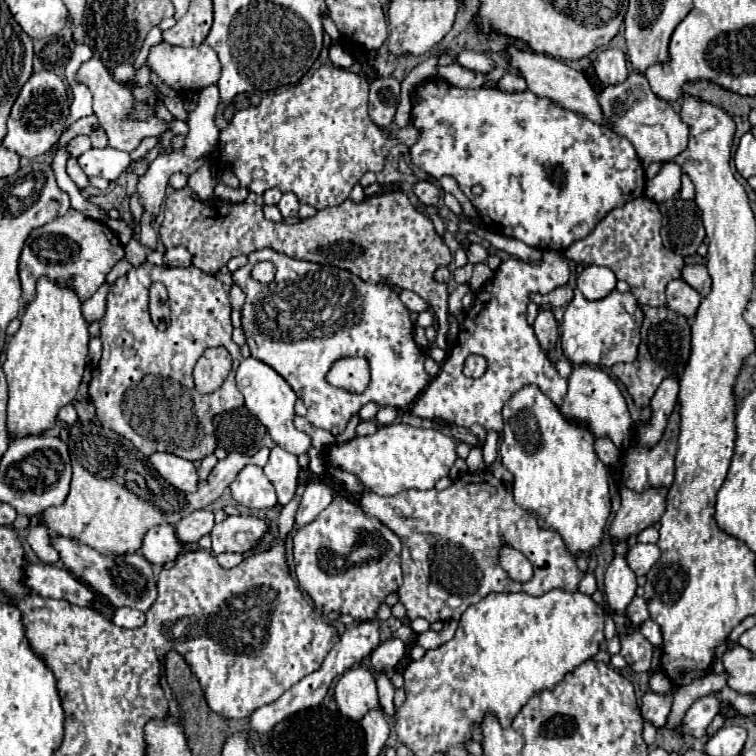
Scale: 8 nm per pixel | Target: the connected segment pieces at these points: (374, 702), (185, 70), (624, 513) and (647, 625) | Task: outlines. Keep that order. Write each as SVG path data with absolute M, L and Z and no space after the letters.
M364 666L348 668L338 680L334 696L340 712L350 720L362 720L366 712L380 708L374 676Z
M160 42L150 48L148 54L148 68L174 92L178 94L196 94L206 86L216 84L220 78L220 62L216 52L208 48L208 44L192 46L192 48L182 48L182 46L172 46L166 42Z
M646 488L644 492L620 492L622 506L610 526L610 536L636 536L660 520L666 510L668 488Z
M644 620L644 622L640 624L640 632L644 634L644 638L646 638L652 646L660 648L660 640L662 640L662 636L660 636L660 626L658 626L656 622L652 622L652 620Z

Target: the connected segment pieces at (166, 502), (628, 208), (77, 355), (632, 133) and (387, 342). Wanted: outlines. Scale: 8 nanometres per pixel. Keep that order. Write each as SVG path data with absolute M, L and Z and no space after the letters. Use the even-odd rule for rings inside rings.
M76 422L70 426L68 448L74 468L70 494L62 506L46 508L42 516L48 528L52 528L58 536L76 538L104 556L138 552L148 528L158 524L176 524L194 510L206 508L224 492L224 488L228 488L246 464L256 464L262 468L268 462L270 452L266 446L252 456L232 452L214 466L208 480L200 482L196 492L186 494L170 486L130 440L102 428L98 422L88 422L82 426Z
M640 196L636 200L630 200L622 208L612 210L586 238L572 244L564 254L568 260L590 266L608 266L618 280L628 282L632 294L640 304L648 306L666 306L666 284L670 280L680 278L684 268L684 258L666 250L662 246L660 238L660 226L662 226L662 214L658 204L648 198Z
M40 278L36 286L36 298L26 306L22 316L20 330L10 338L6 348L6 362L2 364L6 380L8 380L8 432L12 438L22 438L30 434L46 432L54 426L58 410L70 402L74 402L78 386L82 382L82 372L86 368L88 354L88 322L82 318L82 302L76 292L68 286L58 286L48 278Z
M630 72L622 84L606 86L598 94L598 102L604 116L610 120L612 130L632 142L644 168L648 168L652 162L674 160L688 144L688 126L680 120L680 114L654 94L648 80L638 72Z
M270 248L252 252L248 256L248 264L232 272L232 280L246 294L246 302L242 306L242 330L246 334L246 344L250 346L252 356L272 366L292 386L298 398L304 400L308 408L306 420L314 428L324 428L336 436L344 432L352 414L360 412L360 408L366 402L378 402L382 406L398 406L404 410L428 386L430 376L424 370L426 354L414 344L414 336L412 336L414 324L410 320L410 312L400 302L398 294L384 282L366 284L348 270L322 266L316 262L292 260L288 256L280 256L278 252L272 252ZM262 260L268 260L276 266L276 276L270 284L260 284L250 274L252 266ZM340 356L368 358L372 380L362 394L352 394L352 392L334 388L324 380L328 368L332 366L332 360L338 360Z

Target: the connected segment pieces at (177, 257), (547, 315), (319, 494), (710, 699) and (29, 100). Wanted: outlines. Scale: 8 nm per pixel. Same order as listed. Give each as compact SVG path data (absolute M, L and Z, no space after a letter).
M176 246L166 250L164 254L164 264L166 266L190 266L190 252L184 246Z
M540 310L538 318L534 322L534 332L536 332L536 338L538 338L544 352L548 352L550 348L556 346L556 342L558 342L558 324L556 324L554 314L550 310Z
M310 482L302 494L302 500L296 510L296 526L302 528L310 524L330 502L332 502L332 488L324 482Z
M716 692L704 696L704 698L698 698L686 712L678 730L695 738L702 738L707 735L706 728L712 722L712 718L720 712L720 706L722 704L720 704Z
M52 70L34 72L30 76L30 80L24 84L24 88L20 90L20 94L12 106L4 146L30 160L48 152L62 134L62 126L68 116L68 106L70 104L68 104L66 84L62 82L62 78L56 76Z

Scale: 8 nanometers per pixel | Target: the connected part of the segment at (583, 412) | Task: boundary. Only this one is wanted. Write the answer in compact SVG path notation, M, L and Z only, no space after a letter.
M574 366L568 378L568 394L560 406L560 412L574 424L588 428L594 438L610 438L620 450L626 450L632 442L632 418L628 414L626 400L618 384L596 366Z

